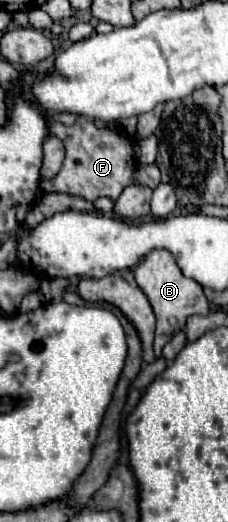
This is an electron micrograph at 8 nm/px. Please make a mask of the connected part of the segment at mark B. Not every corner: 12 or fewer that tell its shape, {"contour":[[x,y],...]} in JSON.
{"contour":[[166,250],[134,270],[156,314],[154,352],[208,314],[202,286],[186,278]]}

